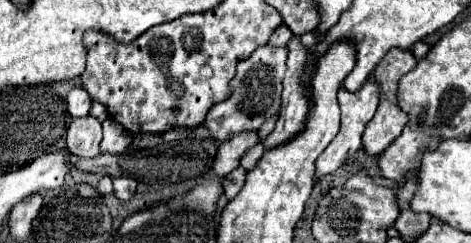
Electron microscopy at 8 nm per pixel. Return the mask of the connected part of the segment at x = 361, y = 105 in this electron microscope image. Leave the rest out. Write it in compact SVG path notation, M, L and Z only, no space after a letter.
M370 76L362 84L362 90L356 90L356 92L348 92L344 88L344 84L340 86L340 92L338 92L338 102L340 102L340 110L342 110L340 132L336 134L336 138L330 142L330 146L320 154L320 158L316 162L316 180L324 174L332 174L342 162L346 162L362 146L362 134L366 130L366 124L372 120L372 116L376 112L378 100L380 100L380 90L378 90L378 80L374 76Z

